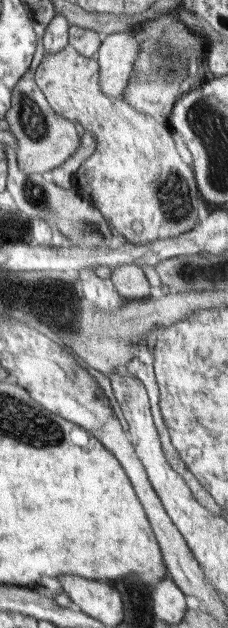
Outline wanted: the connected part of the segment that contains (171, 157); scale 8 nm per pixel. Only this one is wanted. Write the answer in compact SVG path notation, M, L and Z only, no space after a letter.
M69 43L57 54L44 54L41 64L34 72L35 82L46 96L55 114L59 114L59 117L71 123L80 122L83 130L87 130L97 140L96 150L74 172L71 188L90 200L115 228L115 232L119 232L129 242L147 244L153 241L164 241L168 243L176 236L195 228L202 219L200 192L193 169L188 167L177 153L166 124L157 122L154 116L138 111L123 98L107 96L100 87L99 75L97 57L85 58Z

